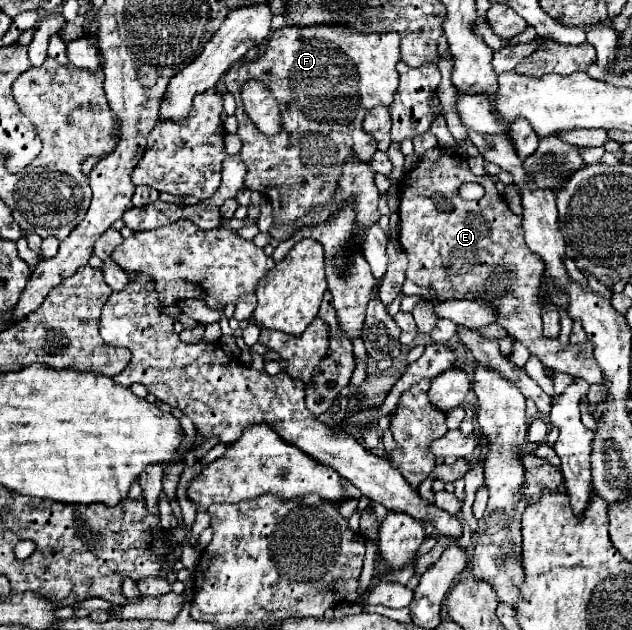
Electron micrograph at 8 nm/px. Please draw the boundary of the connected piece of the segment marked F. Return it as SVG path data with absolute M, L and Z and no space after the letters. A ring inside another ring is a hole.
M284 26L272 32L266 52L256 62L246 62L242 66L232 66L226 72L226 88L236 96L236 118L238 118L238 136L242 138L242 162L246 164L246 180L244 186L248 190L256 190L262 198L272 206L272 220L274 224L290 226L298 218L304 218L308 212L316 208L332 208L334 194L338 190L338 180L342 176L342 168L350 156L364 160L366 164L372 162L376 148L376 140L368 136L362 128L364 116L376 106L392 106L394 94L398 88L398 70L396 64L400 62L400 36L396 32L384 34L368 34L356 32L350 28L340 26ZM248 78L260 80L268 84L268 90L276 96L280 114L284 118L284 128L280 134L266 136L258 132L256 124L244 110L240 98L240 84Z

